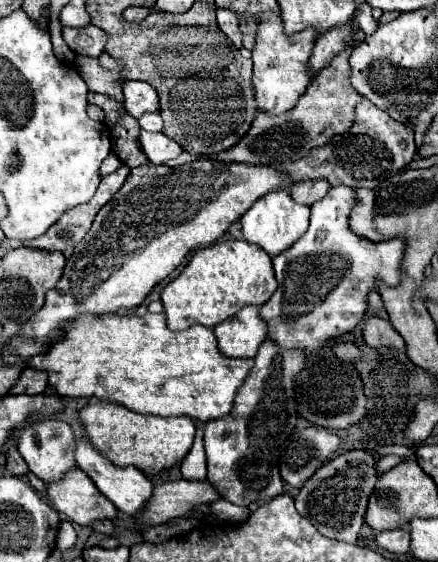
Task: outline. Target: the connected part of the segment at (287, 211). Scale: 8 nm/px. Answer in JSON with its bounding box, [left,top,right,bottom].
[241,190,309,258]

